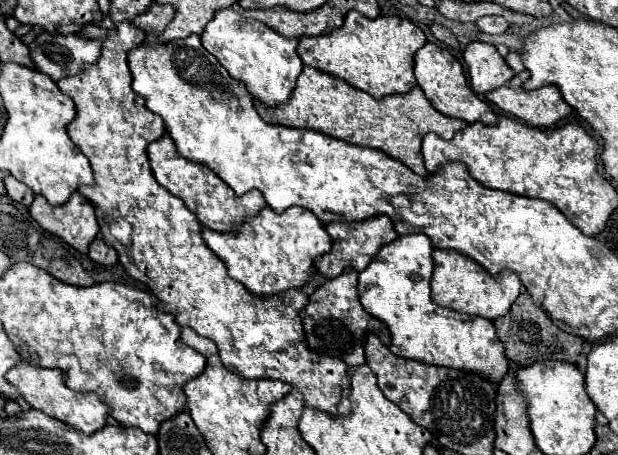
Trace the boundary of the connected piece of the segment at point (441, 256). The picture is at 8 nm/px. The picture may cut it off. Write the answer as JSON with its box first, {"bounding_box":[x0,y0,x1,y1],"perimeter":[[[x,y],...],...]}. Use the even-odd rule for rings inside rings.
{"bounding_box":[431,249,523,321],"perimeter":[[[435,249],[433,259],[435,259],[435,269],[431,277],[431,297],[437,305],[441,303],[443,307],[463,311],[469,315],[481,315],[485,319],[495,321],[497,317],[509,313],[513,301],[521,295],[523,283],[517,273],[503,271],[493,277],[477,261],[453,249]]]}

